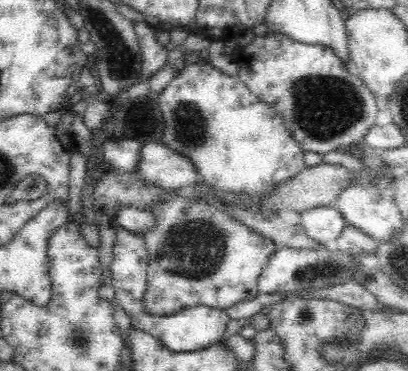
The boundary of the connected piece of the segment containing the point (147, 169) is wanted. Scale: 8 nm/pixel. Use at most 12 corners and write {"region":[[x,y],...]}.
{"region":[[143,141],[135,174],[166,190],[202,183],[185,155]]}

